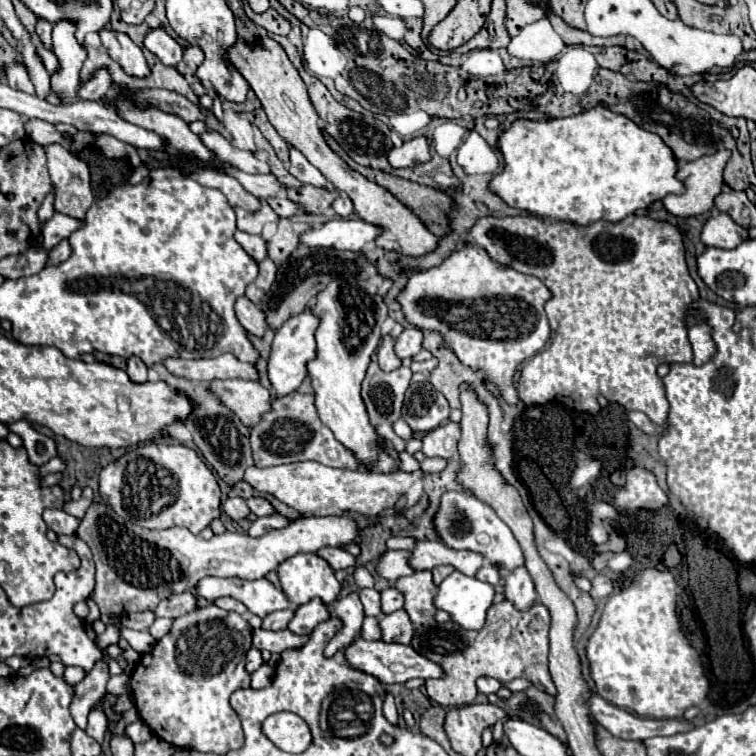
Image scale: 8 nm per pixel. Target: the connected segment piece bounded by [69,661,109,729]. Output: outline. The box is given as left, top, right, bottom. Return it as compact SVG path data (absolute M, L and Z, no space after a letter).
M99 661L95 665L95 669L91 673L87 673L85 679L73 687L75 695L73 695L69 711L71 711L71 717L77 727L81 727L81 729L87 727L87 715L89 715L91 707L105 695L107 681L109 681L107 663Z

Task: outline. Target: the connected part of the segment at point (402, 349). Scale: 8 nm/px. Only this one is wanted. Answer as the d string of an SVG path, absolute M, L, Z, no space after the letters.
M415 327L413 329L405 329L395 341L395 355L399 359L417 355L421 351L421 339L423 339L423 335L421 335L419 329L415 329Z

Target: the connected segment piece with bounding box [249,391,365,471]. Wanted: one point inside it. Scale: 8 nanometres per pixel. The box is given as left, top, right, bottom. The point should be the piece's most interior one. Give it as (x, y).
(292, 431)

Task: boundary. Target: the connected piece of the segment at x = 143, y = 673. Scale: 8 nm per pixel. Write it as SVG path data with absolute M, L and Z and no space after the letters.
M205 605L183 617L173 621L173 627L167 635L163 635L151 653L143 655L133 669L129 687L135 699L135 707L141 719L149 725L153 735L159 739L179 747L179 749L195 749L201 753L227 755L233 749L243 745L243 729L239 717L229 705L231 693L249 685L251 677L245 671L245 655L251 649L253 627L233 611L223 611L219 607Z

